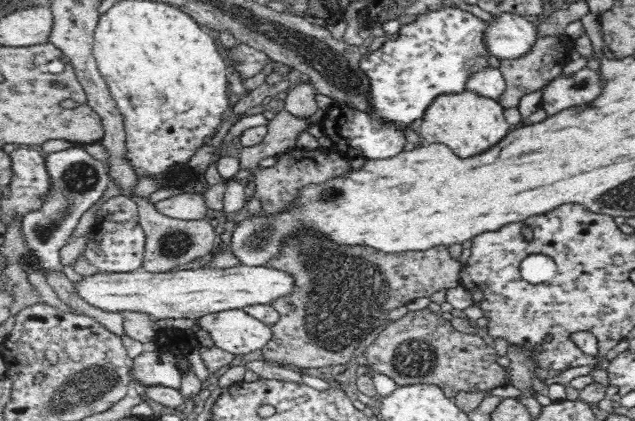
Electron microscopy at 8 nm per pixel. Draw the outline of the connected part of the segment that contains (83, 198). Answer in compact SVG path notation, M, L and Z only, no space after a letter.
M79 144L46 156L45 167L50 185L48 194L41 198L37 209L26 211L21 218L21 233L27 256L38 261L43 268L62 269L71 281L77 281L81 275L76 274L70 265L60 267L59 250L70 242L71 232L81 216L107 197L106 190L111 182L106 164L76 145Z

